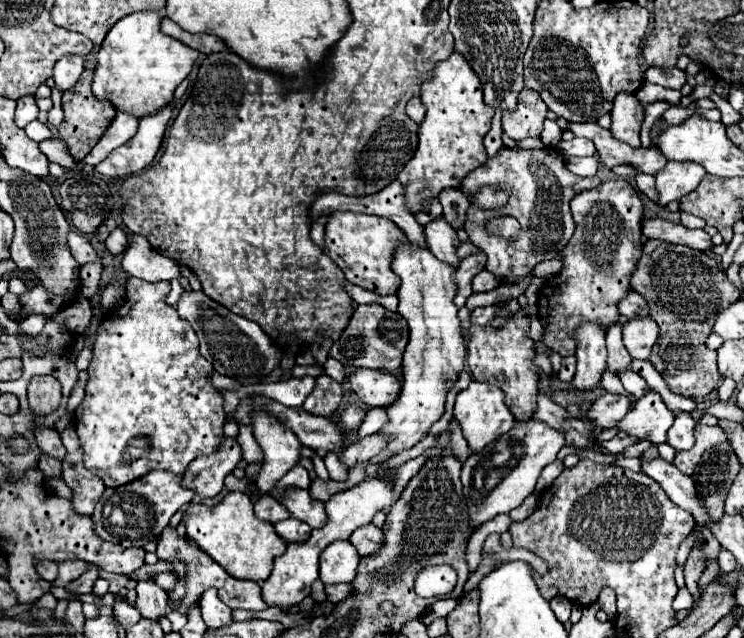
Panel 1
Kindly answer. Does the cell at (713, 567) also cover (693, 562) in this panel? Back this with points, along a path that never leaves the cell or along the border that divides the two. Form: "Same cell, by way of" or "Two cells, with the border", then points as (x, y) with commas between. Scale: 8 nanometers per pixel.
Two cells, with the border (701, 593), (701, 591), (699, 591), (698, 589), (698, 582), (706, 569), (707, 563)

